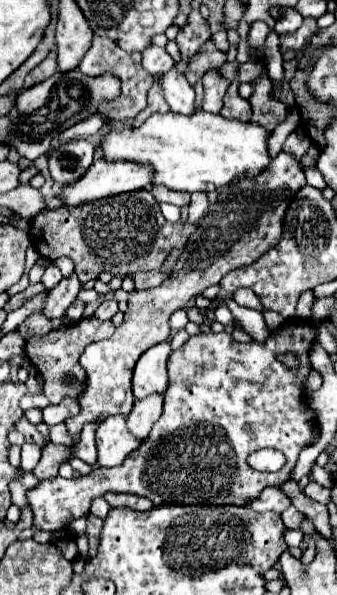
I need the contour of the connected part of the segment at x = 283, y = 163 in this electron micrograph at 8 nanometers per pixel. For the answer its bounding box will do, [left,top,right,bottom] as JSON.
[65,151,305,441]

